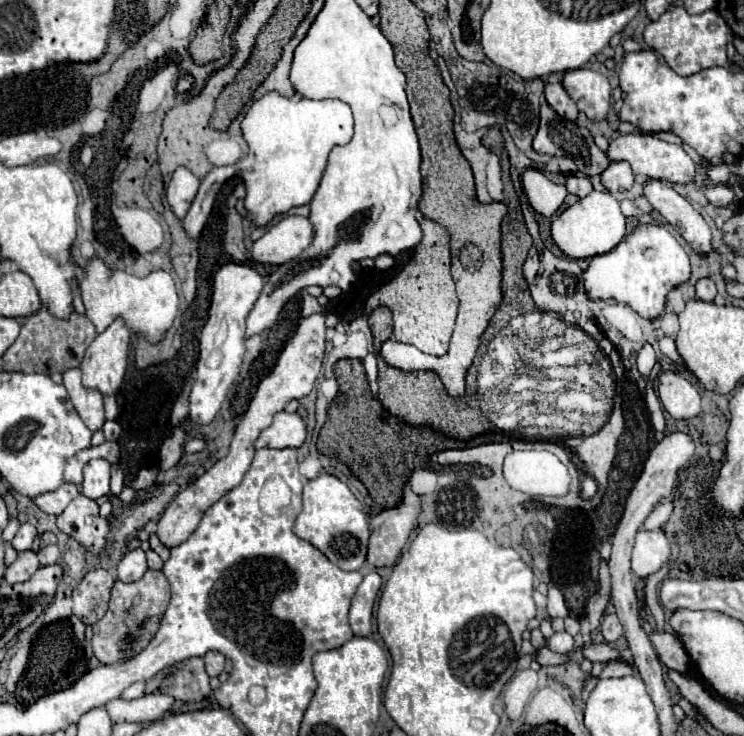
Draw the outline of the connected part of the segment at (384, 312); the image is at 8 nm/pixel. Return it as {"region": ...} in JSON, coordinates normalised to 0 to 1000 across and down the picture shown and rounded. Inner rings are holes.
{"region":[[[516,416],[505,418],[500,427],[497,427],[497,446],[500,446],[500,454],[503,454],[503,476],[508,478],[513,465],[522,462],[522,457],[527,454],[527,424]]]}

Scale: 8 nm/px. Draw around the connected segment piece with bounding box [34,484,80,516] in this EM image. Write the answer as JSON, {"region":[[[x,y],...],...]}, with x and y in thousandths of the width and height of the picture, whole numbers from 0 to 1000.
{"region":[[[83,658],[78,666],[73,668],[62,668],[62,671],[54,671],[46,677],[48,688],[54,693],[59,693],[62,698],[73,698],[78,701],[81,696],[86,696],[86,690],[108,671],[105,660],[102,658]]]}

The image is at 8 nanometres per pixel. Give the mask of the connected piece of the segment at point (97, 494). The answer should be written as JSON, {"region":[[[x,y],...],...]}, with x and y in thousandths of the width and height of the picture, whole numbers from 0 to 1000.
{"region":[[[121,625],[113,633],[110,671],[121,679],[132,679],[148,671],[148,628],[145,625]]]}

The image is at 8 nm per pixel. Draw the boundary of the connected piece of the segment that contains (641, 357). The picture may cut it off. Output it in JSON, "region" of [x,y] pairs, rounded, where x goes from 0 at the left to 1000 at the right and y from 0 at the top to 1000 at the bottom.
{"region":[[[871,465],[871,467],[866,467],[863,476],[858,478],[858,503],[863,505],[863,511],[874,511],[874,503],[876,503],[879,492],[882,492],[882,478],[879,478],[876,467]]]}

